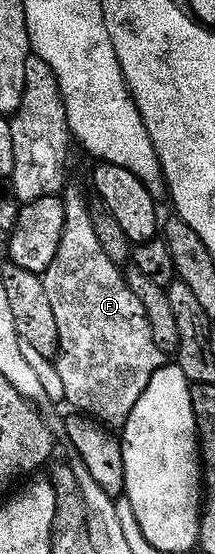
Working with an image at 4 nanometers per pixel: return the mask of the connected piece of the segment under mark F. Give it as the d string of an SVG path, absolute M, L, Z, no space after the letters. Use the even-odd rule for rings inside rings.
M69 182L66 183L63 189L61 201L63 202L63 234L59 238L59 250L55 250L55 258L48 270L43 274L43 279L47 290L47 299L51 301L51 310L55 313L55 326L59 326L59 342L57 343L55 363L59 370L59 379L63 382L64 403L73 407L70 409L91 416L106 426L114 426L113 424L123 426L127 422L135 402L139 402L139 394L143 394L143 390L147 390L147 382L151 382L151 374L155 374L155 370L159 370L162 364L166 363L167 356L166 353L159 350L159 346L155 346L155 338L151 334L151 326L147 322L147 310L143 310L143 302L129 288L126 273L122 271L118 264L111 262L111 258L107 258L107 254L103 251L103 246L99 246L99 238L95 234L95 226L91 226L91 214L89 213L87 196L81 193L79 185Z

